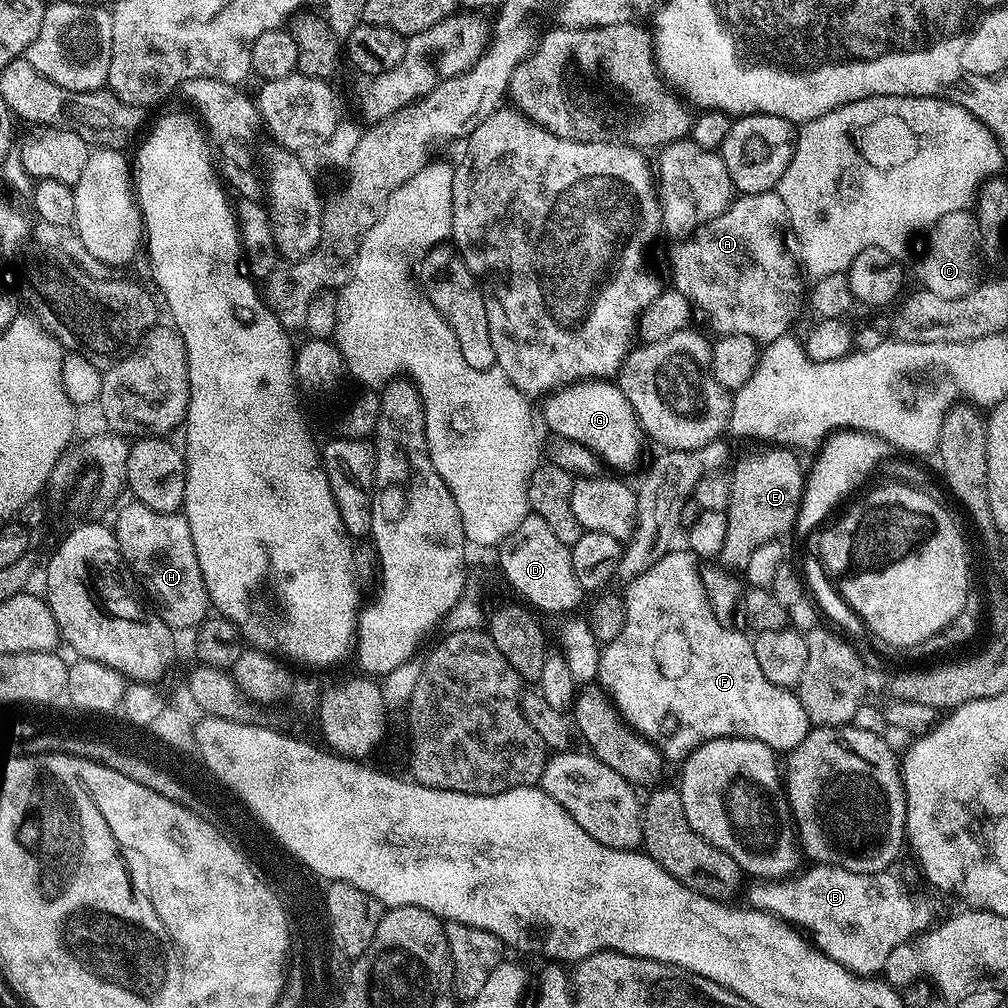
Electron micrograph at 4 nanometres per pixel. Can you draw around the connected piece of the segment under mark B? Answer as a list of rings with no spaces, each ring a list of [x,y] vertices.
[[[832,864],[808,867],[812,868],[806,869],[800,877],[789,875],[787,878],[764,878],[759,882],[752,882],[748,888],[747,903],[757,912],[767,912],[776,920],[803,930],[819,951],[857,976],[872,978],[883,973],[890,950],[913,939],[914,933],[925,927],[924,920],[930,919],[936,912],[930,901],[915,900],[908,893],[907,886],[898,877],[892,876],[891,871],[858,874],[835,868]]]

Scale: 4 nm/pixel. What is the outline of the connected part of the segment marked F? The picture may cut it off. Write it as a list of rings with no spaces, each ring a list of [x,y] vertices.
[[[670,550],[661,560],[653,560],[652,565],[633,577],[633,584],[624,596],[624,612],[626,622],[622,626],[622,634],[614,638],[610,643],[603,645],[600,653],[600,668],[598,675],[599,687],[611,696],[613,703],[621,710],[621,715],[640,733],[641,736],[652,741],[665,757],[677,756],[683,758],[692,752],[698,746],[702,746],[711,740],[721,740],[727,736],[739,736],[741,740],[757,740],[766,746],[770,746],[777,753],[787,754],[793,748],[797,748],[810,731],[810,721],[806,710],[802,706],[799,695],[791,688],[774,686],[766,674],[762,674],[762,666],[758,666],[758,658],[754,658],[752,649],[752,640],[744,637],[743,631],[735,632],[725,621],[720,620],[710,606],[710,602],[704,593],[704,587],[700,581],[700,568],[698,567],[698,558],[693,552],[687,550]]]

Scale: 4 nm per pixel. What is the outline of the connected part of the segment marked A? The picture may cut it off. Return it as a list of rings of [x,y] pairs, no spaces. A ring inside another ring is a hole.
[[[779,191],[749,192],[737,195],[726,211],[715,216],[713,220],[697,224],[690,234],[673,243],[676,245],[668,252],[668,264],[672,267],[671,287],[685,301],[693,300],[704,311],[709,326],[716,334],[742,334],[761,345],[789,335],[791,328],[788,327],[795,322],[796,315],[800,312],[800,300],[802,304],[802,268],[790,244],[788,249],[788,244],[784,241],[787,218],[786,206]]]

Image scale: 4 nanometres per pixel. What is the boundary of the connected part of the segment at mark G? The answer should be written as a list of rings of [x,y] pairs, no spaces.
[[[580,378],[575,382],[568,382],[557,387],[551,394],[545,395],[544,420],[552,434],[562,438],[570,438],[574,442],[582,442],[590,450],[594,450],[601,461],[607,465],[617,464],[622,468],[626,464],[632,464],[640,456],[641,426],[632,411],[626,394],[622,394],[619,383],[608,378]]]

